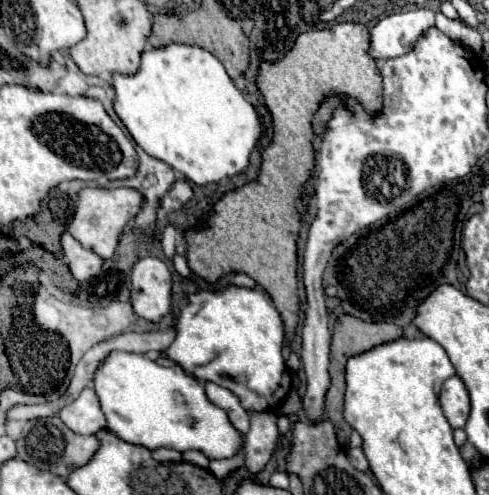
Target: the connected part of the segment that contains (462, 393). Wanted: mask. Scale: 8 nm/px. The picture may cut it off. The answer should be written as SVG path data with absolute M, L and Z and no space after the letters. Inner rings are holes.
M452 376L442 384L440 402L452 428L464 428L470 414L470 396L462 378Z

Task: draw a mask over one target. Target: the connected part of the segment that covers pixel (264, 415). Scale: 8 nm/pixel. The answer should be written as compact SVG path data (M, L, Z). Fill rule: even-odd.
M250 412L250 430L244 446L244 466L250 474L258 474L268 464L278 440L274 412Z

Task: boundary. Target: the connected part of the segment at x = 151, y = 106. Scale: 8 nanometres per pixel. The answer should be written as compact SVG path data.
M170 44L164 48L146 48L140 70L134 76L114 74L114 110L128 128L136 144L150 156L164 160L174 170L188 176L198 186L220 182L248 170L250 152L262 136L262 122L254 106L234 86L224 64L198 46Z

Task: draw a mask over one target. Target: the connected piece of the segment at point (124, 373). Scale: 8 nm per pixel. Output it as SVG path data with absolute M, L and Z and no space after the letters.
M112 352L94 374L94 390L106 414L108 430L130 444L144 444L148 450L198 450L208 460L232 458L242 448L242 434L232 426L226 410L212 404L204 386L180 366L166 368L142 354Z

